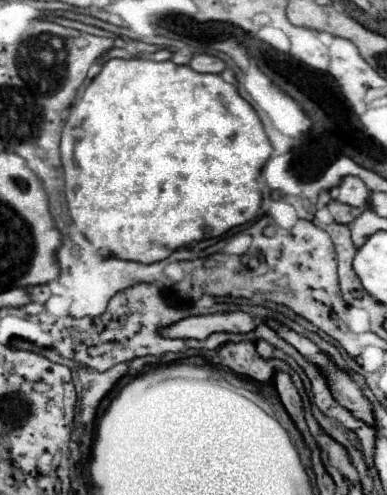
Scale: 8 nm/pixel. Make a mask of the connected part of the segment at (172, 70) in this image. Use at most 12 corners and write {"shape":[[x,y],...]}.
{"shape":[[108,60],[68,214],[102,258],[254,220],[272,146],[218,74]]}

